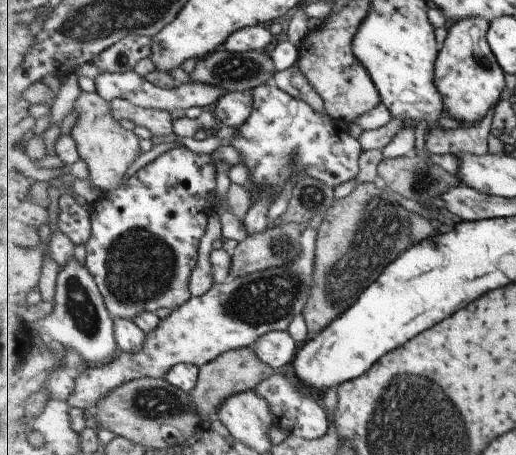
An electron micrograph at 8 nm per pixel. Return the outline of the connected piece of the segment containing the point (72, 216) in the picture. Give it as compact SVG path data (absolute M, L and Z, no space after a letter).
M65 193L59 200L58 228L75 245L85 246L92 237L91 211L77 203L74 194Z

